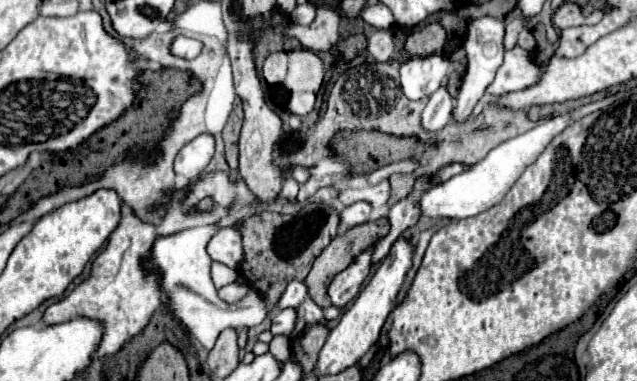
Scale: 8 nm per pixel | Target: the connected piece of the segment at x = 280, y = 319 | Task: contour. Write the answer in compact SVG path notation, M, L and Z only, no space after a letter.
M292 307L292 309L278 309L274 315L272 315L272 335L284 335L284 337L290 337L290 333L294 331L296 327L296 321L298 321L298 311Z

